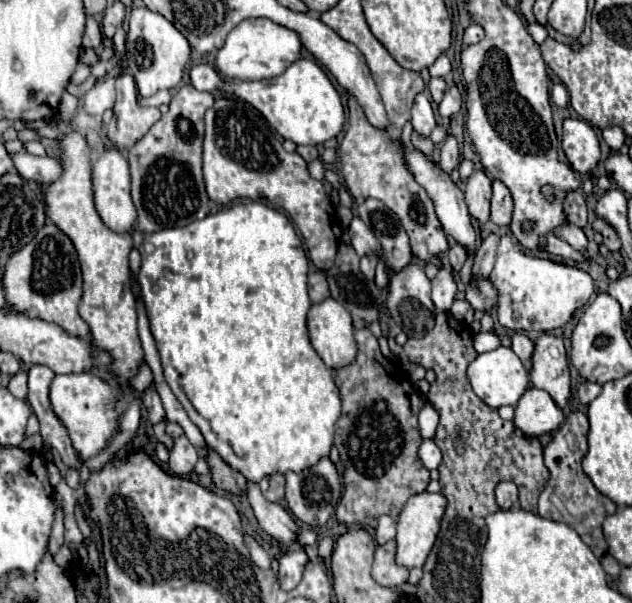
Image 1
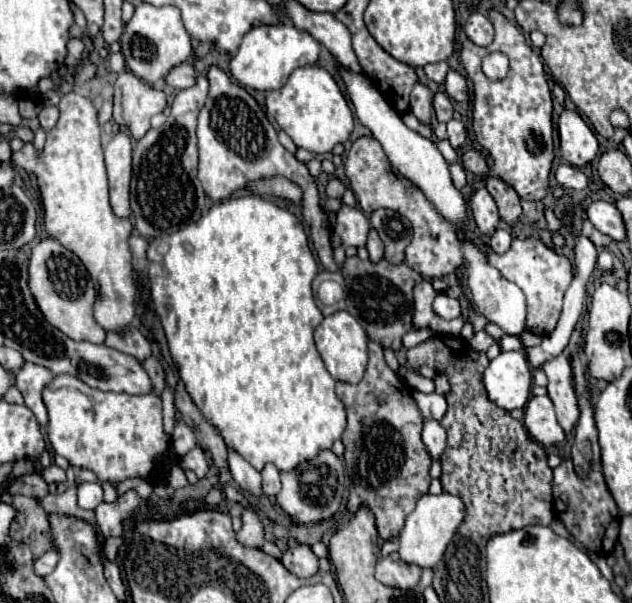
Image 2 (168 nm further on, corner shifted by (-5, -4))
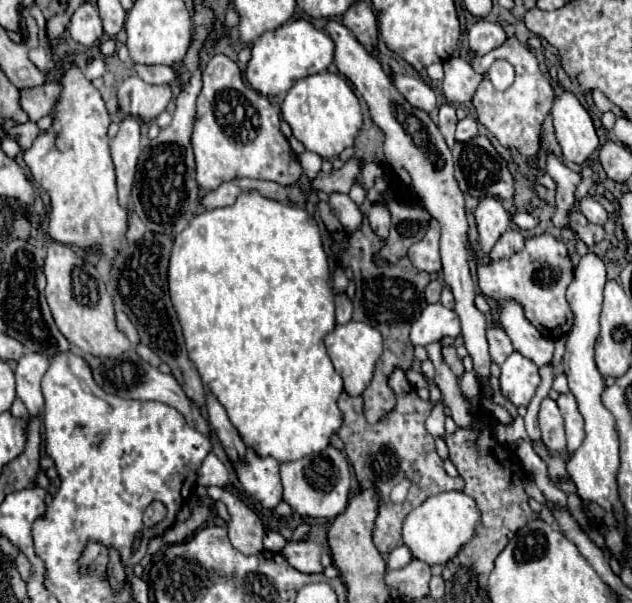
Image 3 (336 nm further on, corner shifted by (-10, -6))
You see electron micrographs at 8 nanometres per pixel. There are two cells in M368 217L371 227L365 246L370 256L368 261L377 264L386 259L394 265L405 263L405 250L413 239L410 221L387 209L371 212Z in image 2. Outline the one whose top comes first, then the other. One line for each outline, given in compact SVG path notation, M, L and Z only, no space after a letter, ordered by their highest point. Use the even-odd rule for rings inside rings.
M387 209L371 212L368 217L371 229L378 233L385 246L383 259L394 265L405 263L405 250L413 239L410 221L398 212Z
M370 229L365 247L368 249L368 254L370 256L369 262L373 262L373 264L381 262L384 256L385 246L374 229Z

